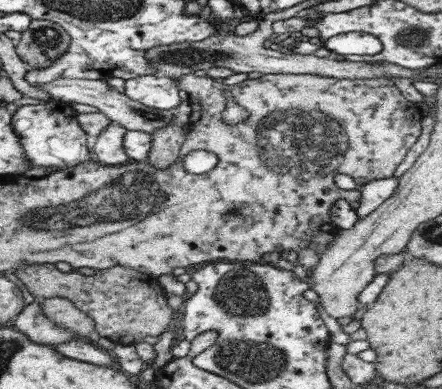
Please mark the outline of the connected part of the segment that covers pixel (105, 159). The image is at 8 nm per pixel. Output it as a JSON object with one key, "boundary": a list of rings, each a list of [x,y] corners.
{"boundary":[[[107,124],[105,130],[92,139],[93,153],[97,155],[97,163],[115,166],[131,162],[122,148],[125,133],[123,126]]]}

